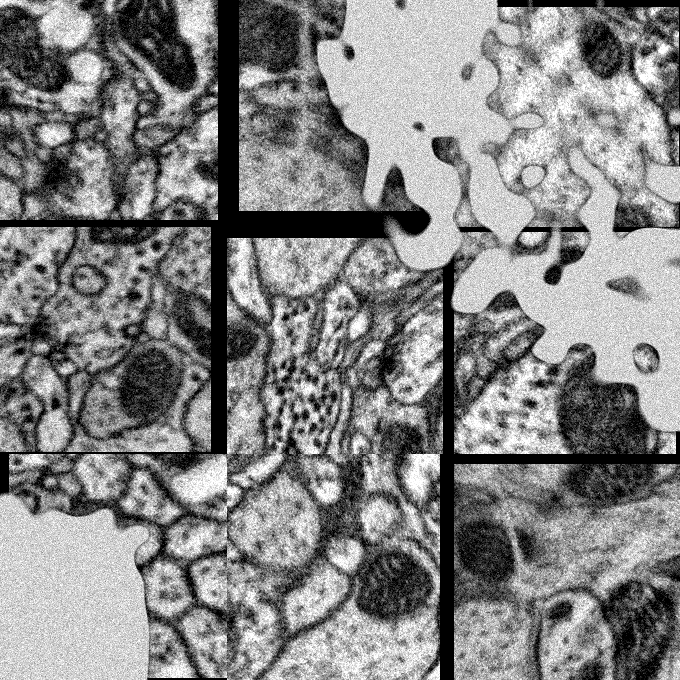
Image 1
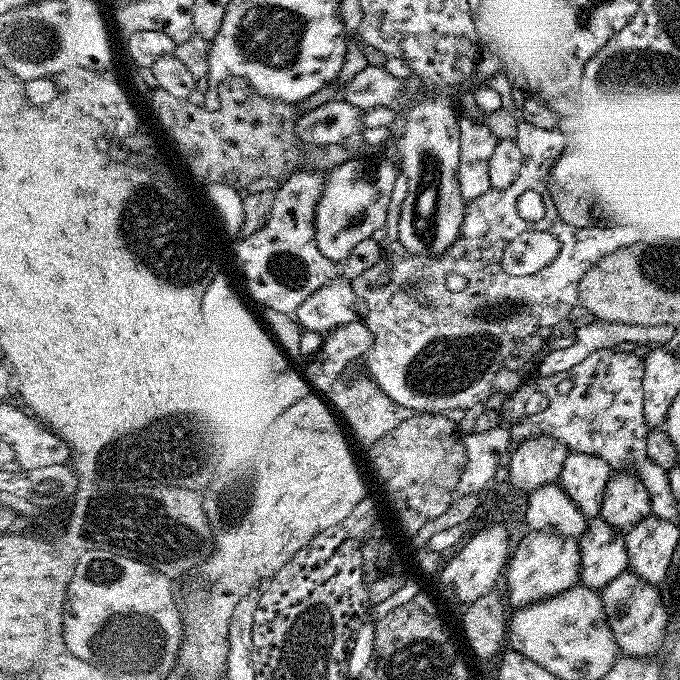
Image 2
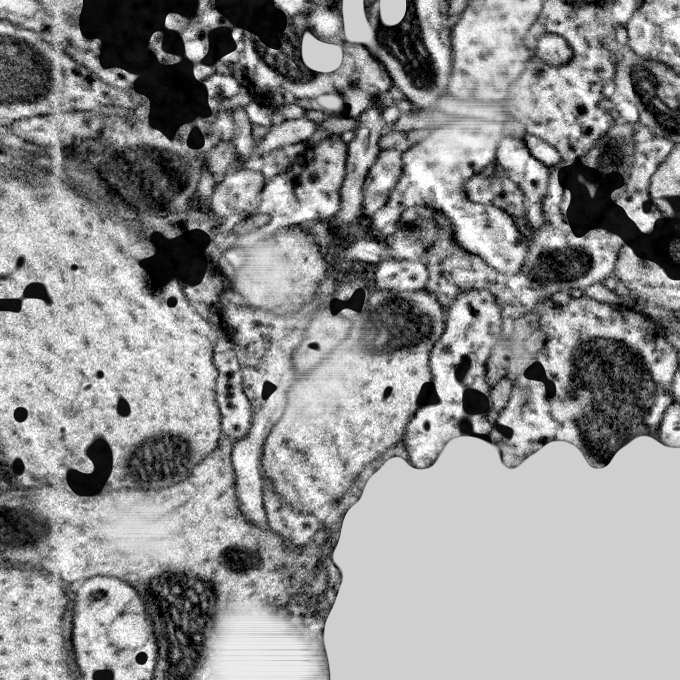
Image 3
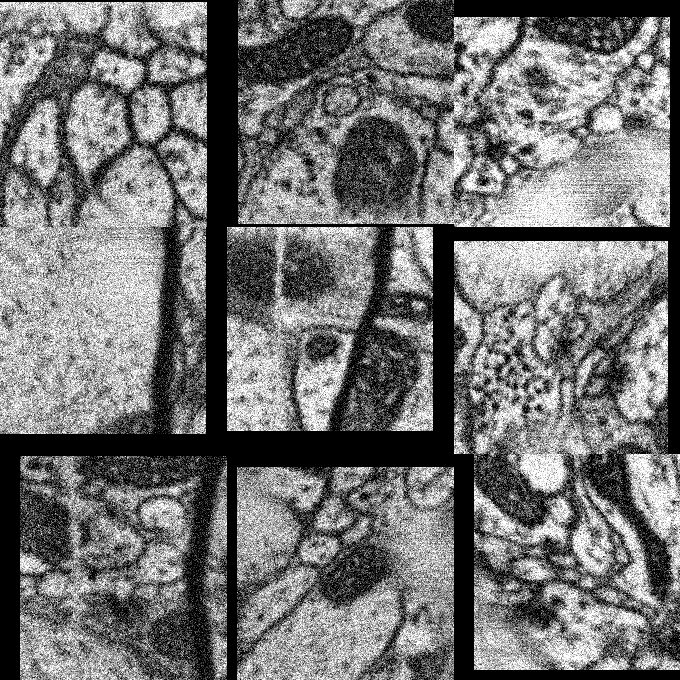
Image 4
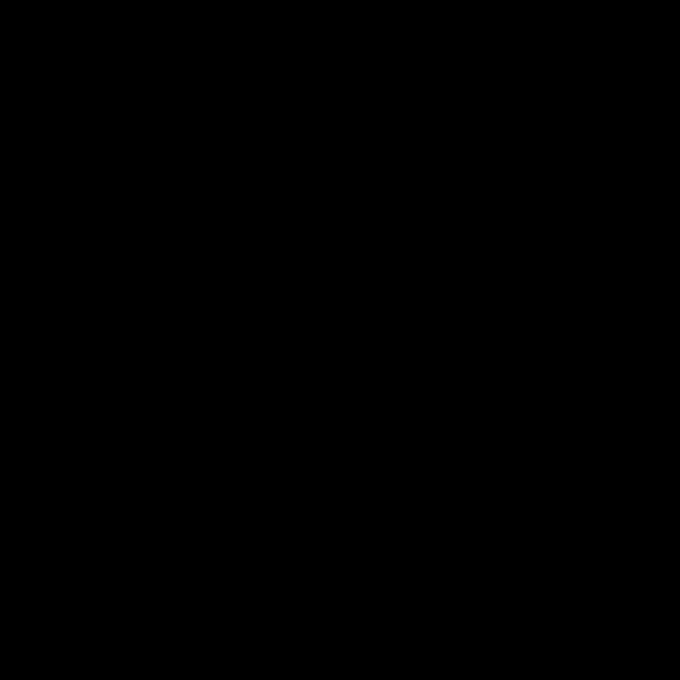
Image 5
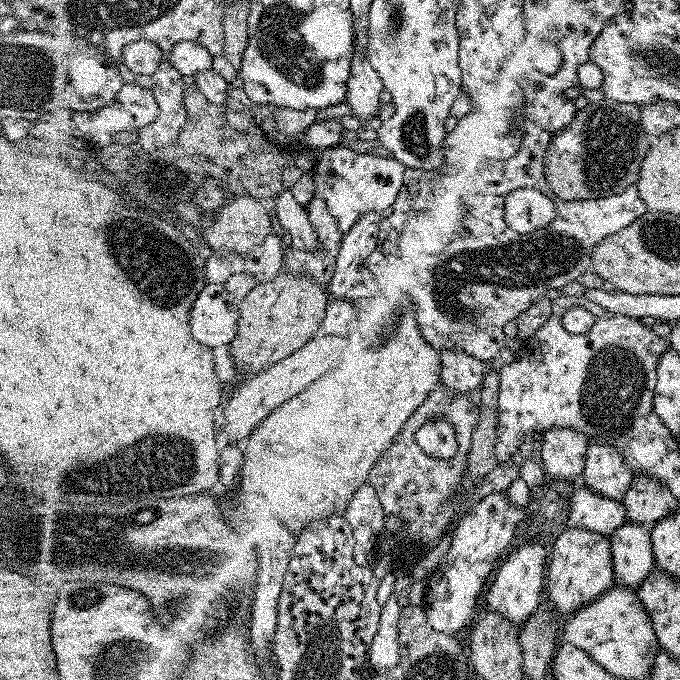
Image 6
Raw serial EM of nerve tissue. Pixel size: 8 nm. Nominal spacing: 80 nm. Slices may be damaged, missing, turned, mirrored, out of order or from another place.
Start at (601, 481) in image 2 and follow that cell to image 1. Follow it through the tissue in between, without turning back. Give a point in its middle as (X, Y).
(148, 502)

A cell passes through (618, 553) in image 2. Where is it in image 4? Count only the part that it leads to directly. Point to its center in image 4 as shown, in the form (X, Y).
(151, 109)

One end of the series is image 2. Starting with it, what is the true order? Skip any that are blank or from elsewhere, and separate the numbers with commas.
2, 6, 4, 1, 3

